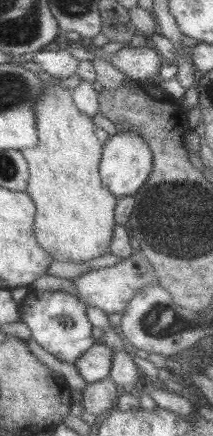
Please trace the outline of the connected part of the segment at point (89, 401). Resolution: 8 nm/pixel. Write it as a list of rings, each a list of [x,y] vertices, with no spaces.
[[[108,375],[102,380],[88,383],[83,390],[83,406],[96,416],[112,409],[112,402],[116,402],[118,396],[118,385]]]

